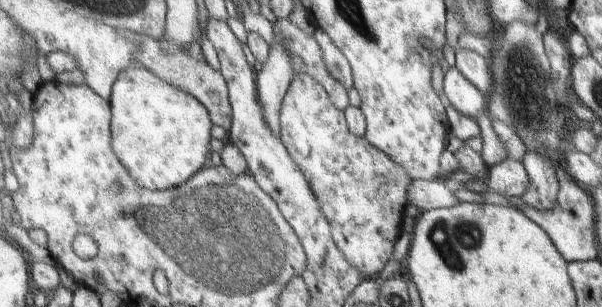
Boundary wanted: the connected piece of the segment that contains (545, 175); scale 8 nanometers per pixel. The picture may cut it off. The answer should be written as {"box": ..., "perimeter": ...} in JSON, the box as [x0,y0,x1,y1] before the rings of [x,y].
{"box":[520,152,560,210],"perimeter":[[[528,152],[523,165],[528,171],[530,184],[520,200],[536,209],[552,210],[558,202],[560,183],[551,159]]]}

